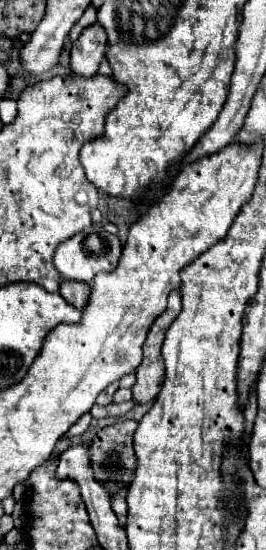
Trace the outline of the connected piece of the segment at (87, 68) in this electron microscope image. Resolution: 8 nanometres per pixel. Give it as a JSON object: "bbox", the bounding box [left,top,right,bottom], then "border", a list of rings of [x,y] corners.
{"bbox":[70,23,106,77],"border":[[[96,23],[86,27],[70,51],[70,69],[76,77],[92,77],[106,53],[106,31]]]}

